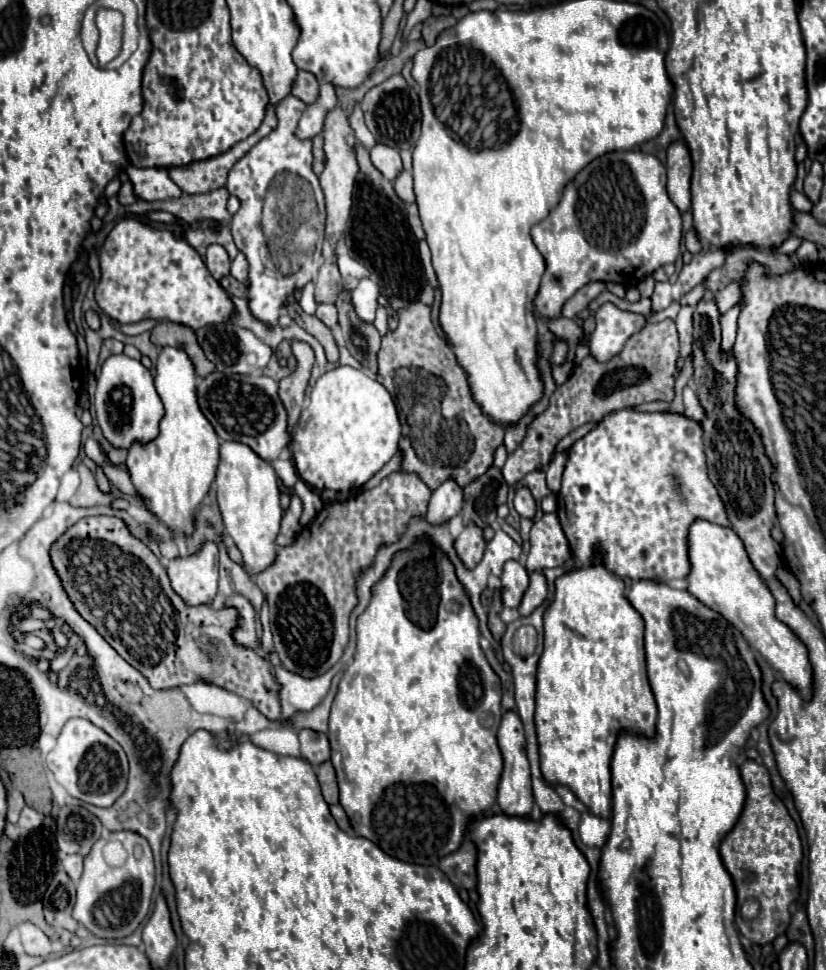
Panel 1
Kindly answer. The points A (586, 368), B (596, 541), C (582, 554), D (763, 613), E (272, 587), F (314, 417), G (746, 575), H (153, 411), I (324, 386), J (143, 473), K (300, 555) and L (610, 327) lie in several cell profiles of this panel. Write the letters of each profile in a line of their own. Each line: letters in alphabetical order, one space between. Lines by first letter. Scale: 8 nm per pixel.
A
B C
D G
E K
F I
H
J
L

